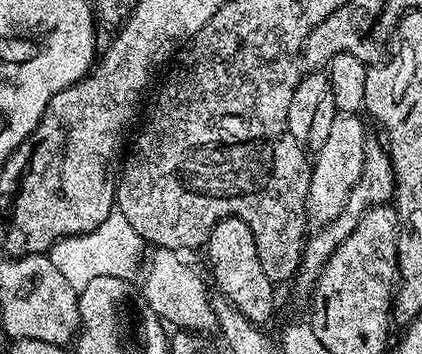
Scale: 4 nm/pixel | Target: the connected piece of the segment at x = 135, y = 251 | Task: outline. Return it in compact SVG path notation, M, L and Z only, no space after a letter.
M114 208L103 222L99 222L99 226L95 226L95 230L82 236L67 236L58 240L47 255L55 270L59 270L59 274L63 274L63 278L67 278L73 288L80 290L95 278L134 279L133 276L145 256L145 243L127 222L123 212Z

